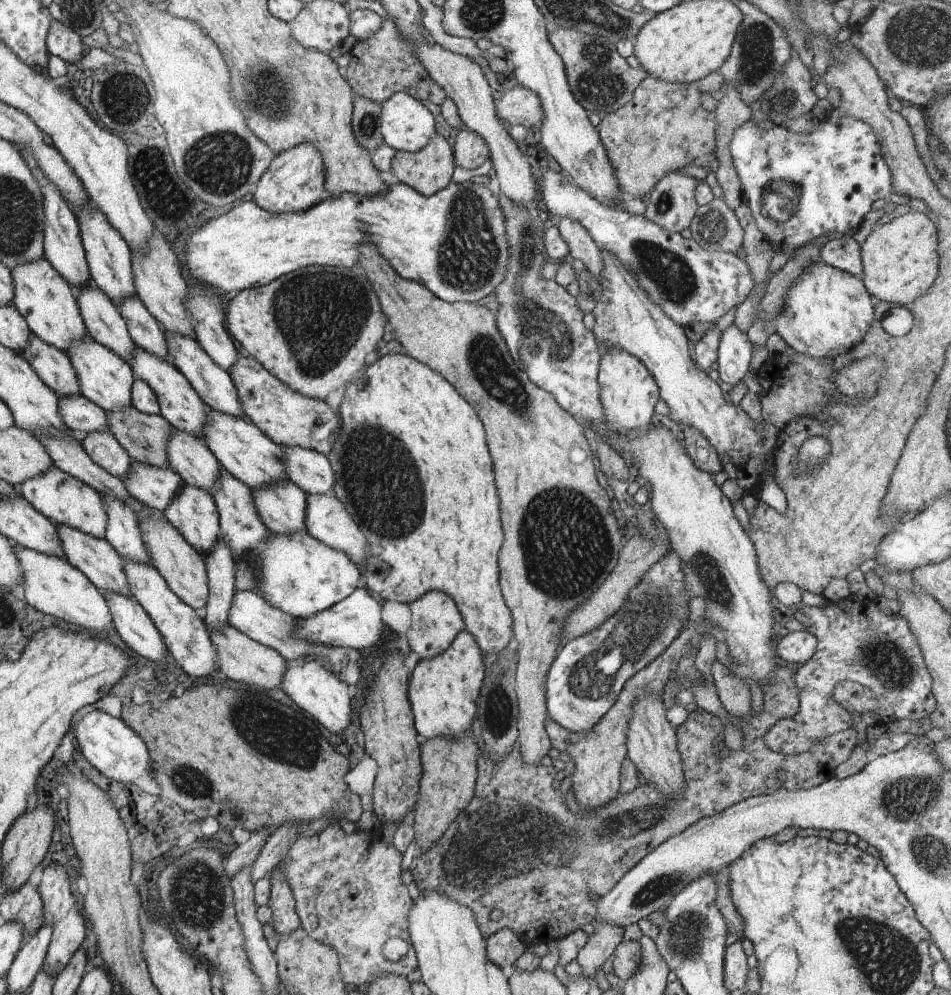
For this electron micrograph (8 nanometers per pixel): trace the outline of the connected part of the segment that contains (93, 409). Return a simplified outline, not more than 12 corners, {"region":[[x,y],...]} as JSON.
{"region":[[83,394],[60,398],[76,435],[109,430],[105,410]]}

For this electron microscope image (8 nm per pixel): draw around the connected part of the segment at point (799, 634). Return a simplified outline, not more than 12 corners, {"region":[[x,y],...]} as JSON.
{"region":[[806,630],[789,632],[775,642],[783,662],[803,665],[817,649]]}

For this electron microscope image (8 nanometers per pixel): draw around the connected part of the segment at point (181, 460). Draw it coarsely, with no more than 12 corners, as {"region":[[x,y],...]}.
{"region":[[174,429],[169,467],[213,495],[222,468],[203,438]]}

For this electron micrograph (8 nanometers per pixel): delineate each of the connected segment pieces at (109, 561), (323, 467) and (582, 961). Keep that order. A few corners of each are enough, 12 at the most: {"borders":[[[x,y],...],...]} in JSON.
{"borders":[[[56,525],[64,558],[100,590],[132,597],[123,557],[105,538]],[[284,445],[288,480],[306,494],[333,494],[324,453]],[[598,921],[579,950],[585,977],[594,977],[623,940],[624,927]]]}

